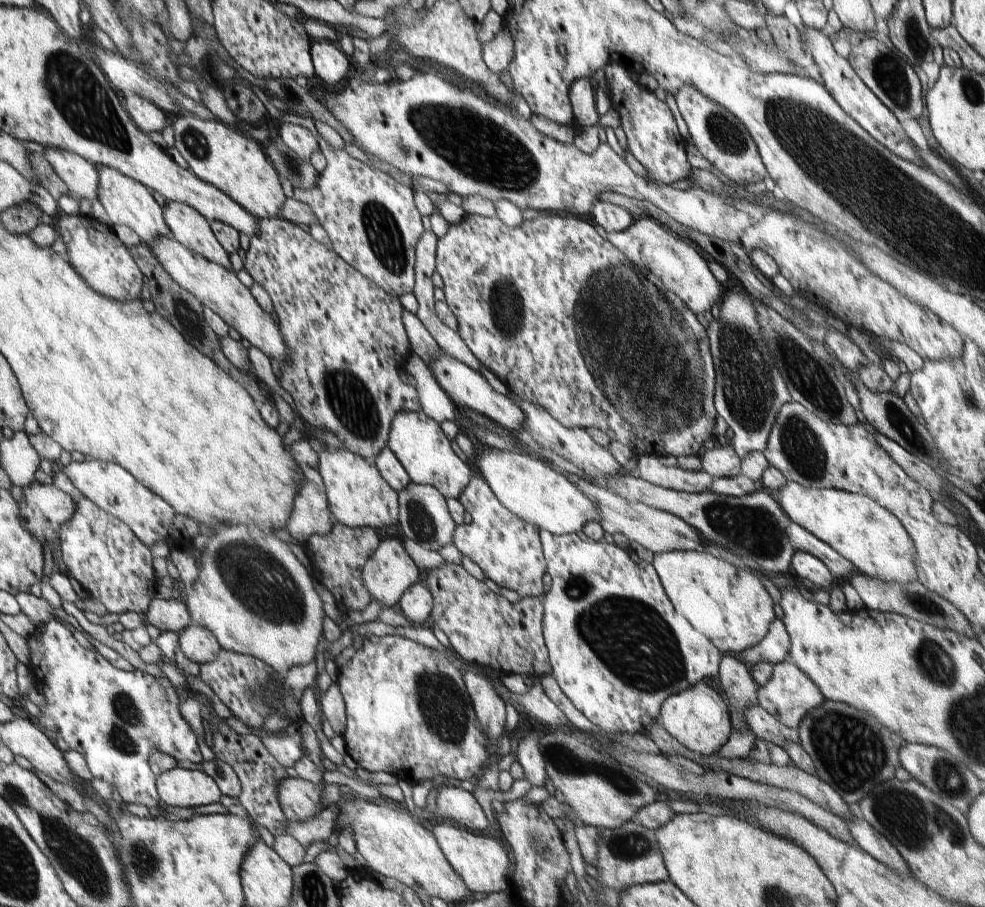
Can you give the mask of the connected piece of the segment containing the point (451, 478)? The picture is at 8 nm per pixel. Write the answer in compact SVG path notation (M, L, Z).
M421 410L395 414L395 418L391 422L391 430L389 430L387 448L399 458L401 466L407 470L413 484L433 486L445 496L445 500L447 498L457 500L471 480L471 472L469 472L467 464L463 464L455 456L449 440L443 436L439 424L433 418L429 418L427 414L423 414Z

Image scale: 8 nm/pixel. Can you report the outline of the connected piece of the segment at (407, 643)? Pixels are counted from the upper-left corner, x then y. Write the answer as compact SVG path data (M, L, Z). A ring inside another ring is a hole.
M363 636L363 638L357 638L357 650L355 654L341 666L341 668L333 668L331 670L333 674L333 682L339 686L339 692L343 696L343 702L345 702L345 714L347 714L347 724L345 724L345 730L343 730L343 742L345 742L345 752L355 760L355 764L359 764L365 772L387 772L391 776L395 776L397 780L403 780L407 784L419 784L423 780L433 780L437 776L445 776L445 778L453 778L453 780L467 780L479 772L483 772L483 768L489 764L489 758L493 754L493 750L487 748L487 740L485 740L485 734L481 732L481 726L479 726L479 720L477 716L473 716L473 702L469 698L469 692L467 686L463 686L463 680L461 680L461 674L435 650L429 650L421 644L415 644L403 636Z

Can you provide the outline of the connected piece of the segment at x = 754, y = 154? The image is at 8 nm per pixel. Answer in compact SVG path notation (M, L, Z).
M681 86L673 100L689 128L689 138L695 144L695 150L703 154L721 174L725 174L729 180L737 184L767 180L767 170L761 162L759 148L755 146L747 126L737 116L733 116L731 110L703 96L699 90L695 90L695 86Z

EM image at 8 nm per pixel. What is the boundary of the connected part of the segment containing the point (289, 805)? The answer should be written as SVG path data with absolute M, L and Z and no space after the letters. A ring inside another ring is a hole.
M285 778L277 782L277 802L287 822L303 822L317 816L321 808L323 784L313 784L303 778Z

